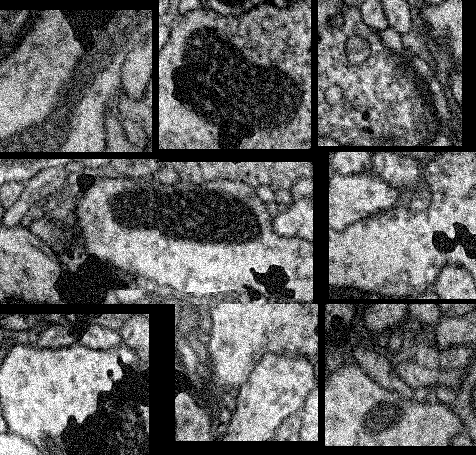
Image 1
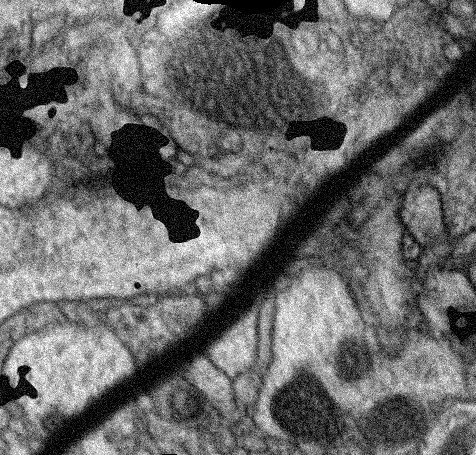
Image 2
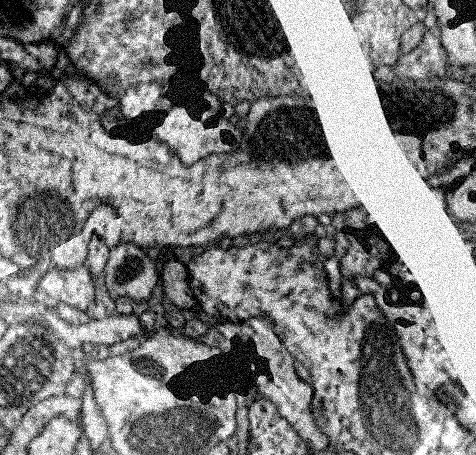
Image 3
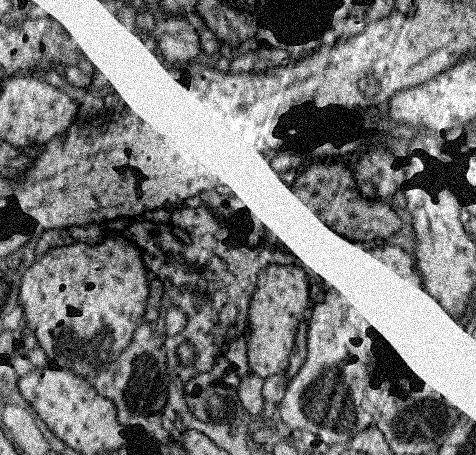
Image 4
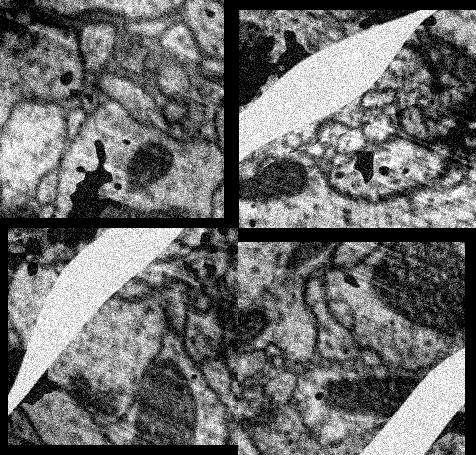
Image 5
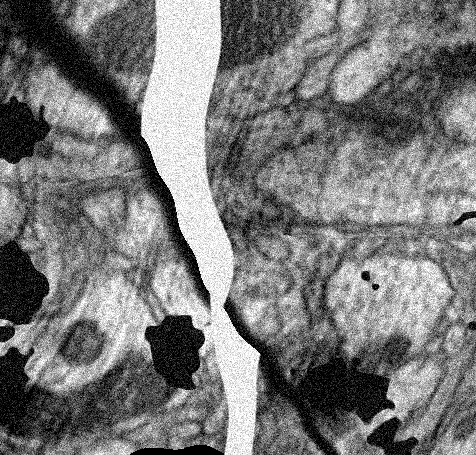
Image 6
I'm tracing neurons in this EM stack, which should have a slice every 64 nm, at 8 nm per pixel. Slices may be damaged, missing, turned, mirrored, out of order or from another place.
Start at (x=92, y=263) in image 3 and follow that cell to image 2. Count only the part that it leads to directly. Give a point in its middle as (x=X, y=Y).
(x=413, y=249)

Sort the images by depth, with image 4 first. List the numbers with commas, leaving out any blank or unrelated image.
4, 2, 6, 5, 1, 3

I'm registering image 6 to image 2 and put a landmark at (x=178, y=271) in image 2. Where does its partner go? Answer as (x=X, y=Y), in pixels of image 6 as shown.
(x=305, y=201)

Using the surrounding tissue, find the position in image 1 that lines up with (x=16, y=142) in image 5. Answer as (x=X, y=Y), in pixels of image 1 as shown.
(x=259, y=389)

